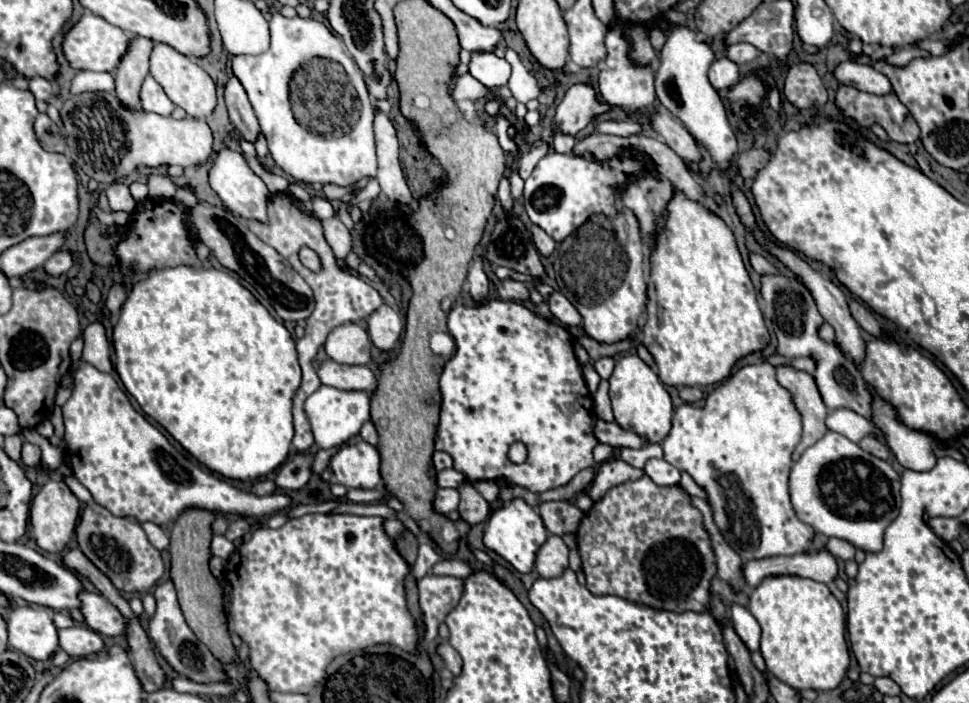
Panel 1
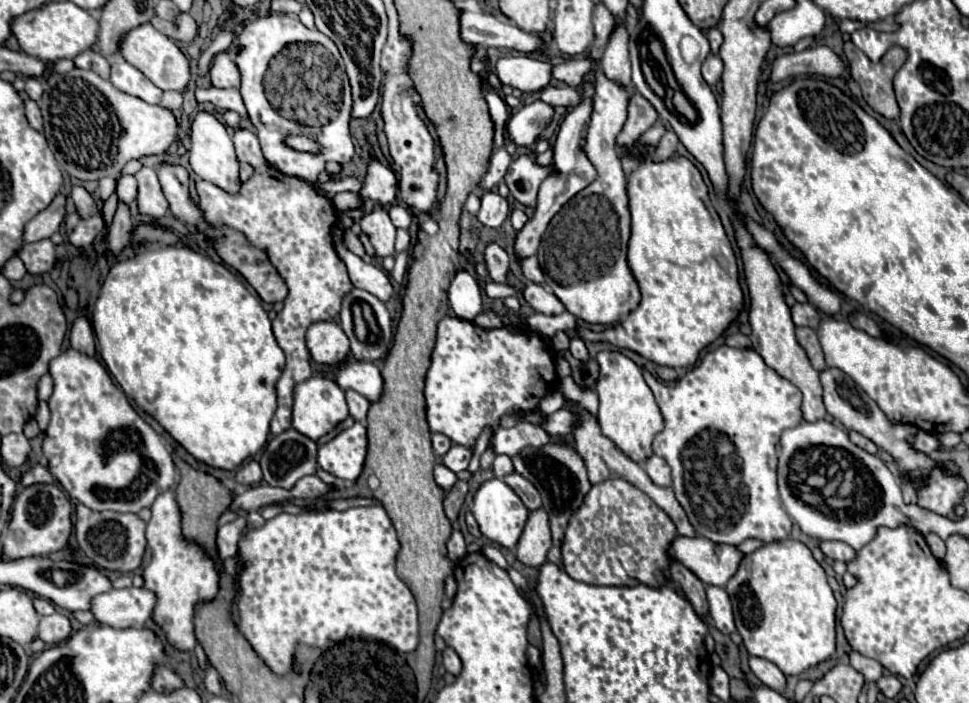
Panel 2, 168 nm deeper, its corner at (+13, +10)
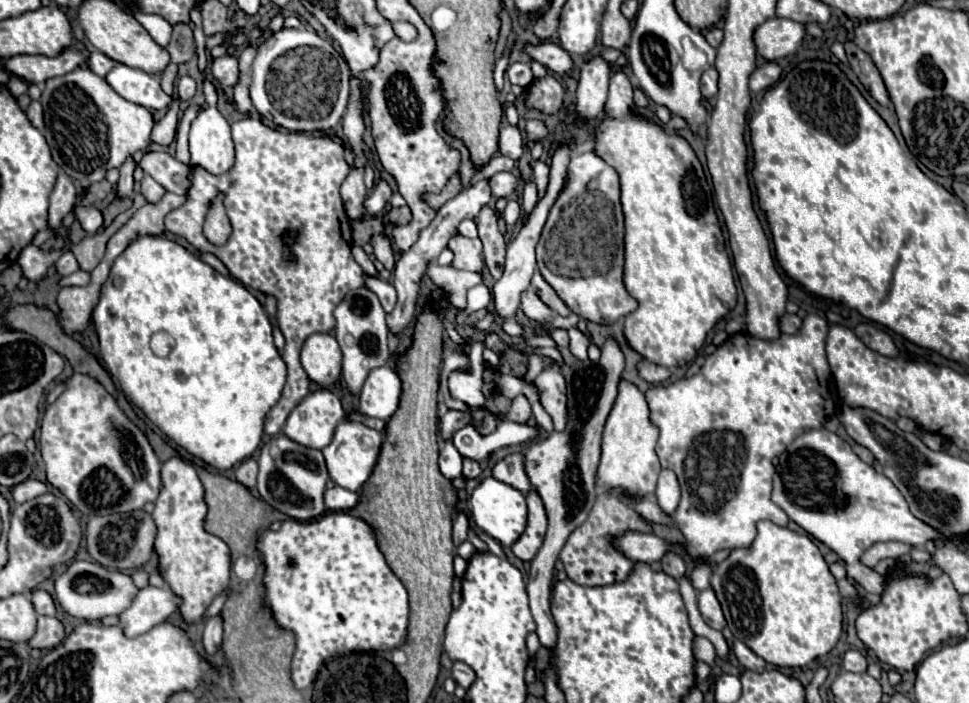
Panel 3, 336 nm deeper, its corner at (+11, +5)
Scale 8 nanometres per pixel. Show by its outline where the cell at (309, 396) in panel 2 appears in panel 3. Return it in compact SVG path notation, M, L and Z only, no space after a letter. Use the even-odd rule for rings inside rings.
M319 388L311 394L307 394L297 406L295 410L289 414L287 418L287 424L283 428L283 434L303 446L309 446L309 448L325 448L331 438L333 438L333 432L337 428L337 424L345 418L345 412L343 412L343 406L341 406L341 400L329 392L327 388Z

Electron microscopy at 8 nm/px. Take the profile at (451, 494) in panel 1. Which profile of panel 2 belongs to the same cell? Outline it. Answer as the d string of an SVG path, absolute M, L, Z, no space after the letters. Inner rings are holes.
M437 461L437 463L435 463L435 481L437 481L439 487L443 487L445 491L449 491L449 489L455 485L457 475L451 473L451 469L447 469L441 461Z

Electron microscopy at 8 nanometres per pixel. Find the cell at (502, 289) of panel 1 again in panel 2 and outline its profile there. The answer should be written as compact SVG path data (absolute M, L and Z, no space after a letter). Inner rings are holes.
M489 243L485 247L485 263L487 263L487 271L493 277L493 281L505 283L505 277L509 271L509 255L501 245Z

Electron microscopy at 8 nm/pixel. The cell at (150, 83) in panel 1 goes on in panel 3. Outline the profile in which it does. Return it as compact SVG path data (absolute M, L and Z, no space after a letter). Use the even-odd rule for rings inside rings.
M117 64L105 76L105 80L119 96L123 96L129 102L141 104L149 110L161 110L171 104L171 98L161 90L159 80L145 74L143 70Z

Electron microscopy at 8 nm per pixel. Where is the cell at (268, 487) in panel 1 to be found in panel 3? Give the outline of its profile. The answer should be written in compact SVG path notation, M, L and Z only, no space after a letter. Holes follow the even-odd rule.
M249 458L249 460L245 460L237 470L235 470L235 478L237 478L237 482L241 482L245 488L249 488L249 490L253 490L255 488L255 484L257 484L257 462L253 460L253 458Z

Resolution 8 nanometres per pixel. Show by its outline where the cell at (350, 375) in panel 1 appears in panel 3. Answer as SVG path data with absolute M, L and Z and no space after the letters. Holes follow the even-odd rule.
M389 366L375 368L369 372L365 380L365 402L361 402L359 410L367 416L387 420L397 410L399 396L401 396L399 374Z

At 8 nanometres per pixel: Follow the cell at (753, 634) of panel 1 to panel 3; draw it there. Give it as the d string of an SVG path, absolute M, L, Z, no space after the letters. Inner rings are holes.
M711 588L699 592L699 612L701 612L703 620L705 620L711 628L723 630L723 628L727 626L725 616L723 616L723 612L721 612L721 604L719 604L719 600L717 600L717 596L713 594Z

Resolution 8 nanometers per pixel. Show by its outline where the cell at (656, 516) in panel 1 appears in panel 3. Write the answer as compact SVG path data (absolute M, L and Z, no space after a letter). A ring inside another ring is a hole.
M599 492L597 502L595 502L593 510L589 512L589 518L571 532L571 536L567 538L567 542L561 550L559 558L565 566L567 576L575 584L581 584L581 586L607 586L607 584L627 580L635 568L635 562L629 560L623 552L619 552L619 548L615 546L615 540L627 532L651 534L653 528L627 502L619 500L611 492Z

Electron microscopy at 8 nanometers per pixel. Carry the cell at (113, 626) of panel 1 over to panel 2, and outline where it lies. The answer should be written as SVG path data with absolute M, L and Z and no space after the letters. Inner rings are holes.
M145 587L111 589L93 599L91 611L99 623L105 623L113 629L143 627L153 615L155 601L155 593Z

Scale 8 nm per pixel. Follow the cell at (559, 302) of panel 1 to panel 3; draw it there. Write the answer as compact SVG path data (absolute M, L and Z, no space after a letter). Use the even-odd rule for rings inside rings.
M525 290L521 294L521 308L535 322L547 322L553 316L553 310L533 290Z

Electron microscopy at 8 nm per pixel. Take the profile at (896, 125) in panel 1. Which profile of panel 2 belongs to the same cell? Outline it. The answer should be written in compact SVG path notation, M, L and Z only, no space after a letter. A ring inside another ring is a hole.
M851 41L845 43L845 57L851 67L851 77L861 85L863 99L883 117L897 119L899 105L893 93L893 77L897 69L905 63L905 51L901 47L891 47L883 61L873 63L863 51L859 51Z

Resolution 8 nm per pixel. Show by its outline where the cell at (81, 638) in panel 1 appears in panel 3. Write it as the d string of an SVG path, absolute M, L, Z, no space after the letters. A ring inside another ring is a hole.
M39 616L37 632L29 640L29 646L39 648L39 650L51 650L51 648L59 646L63 642L63 638L65 638L65 628L57 618Z

